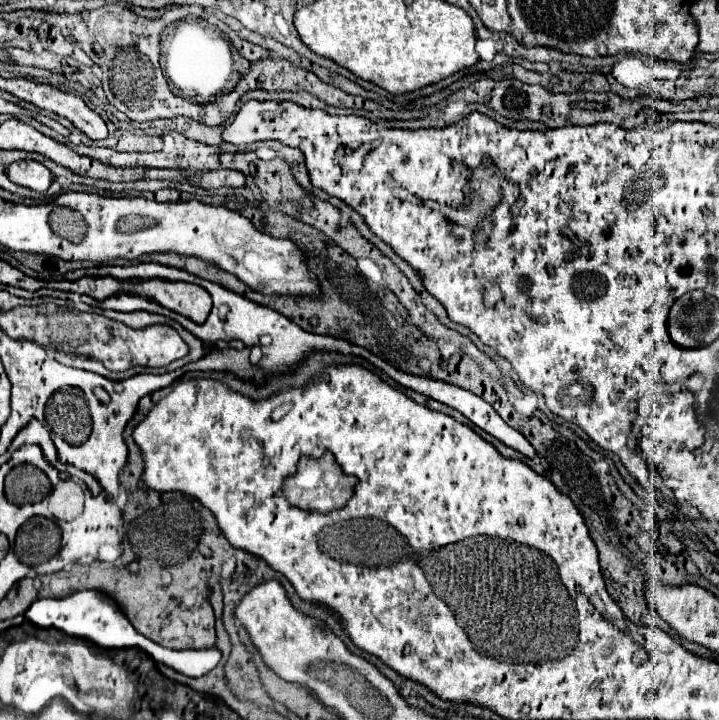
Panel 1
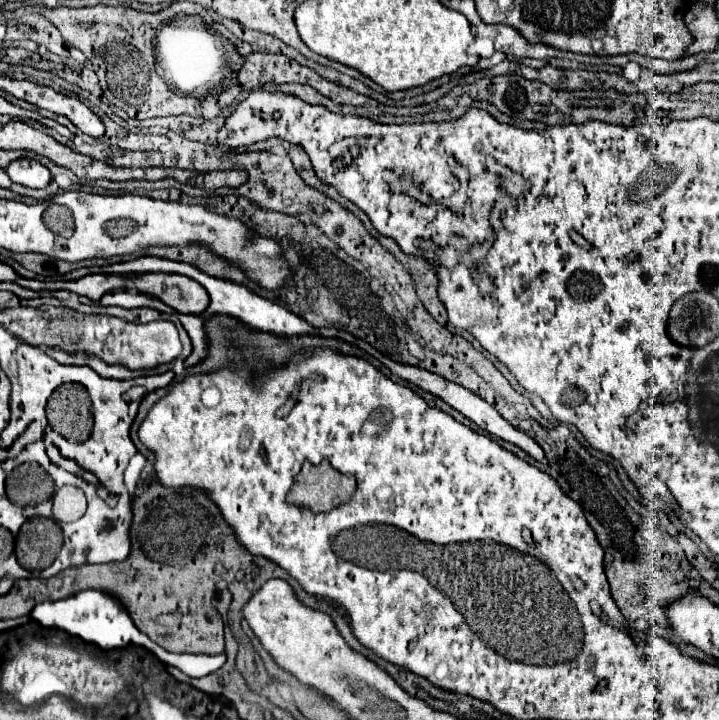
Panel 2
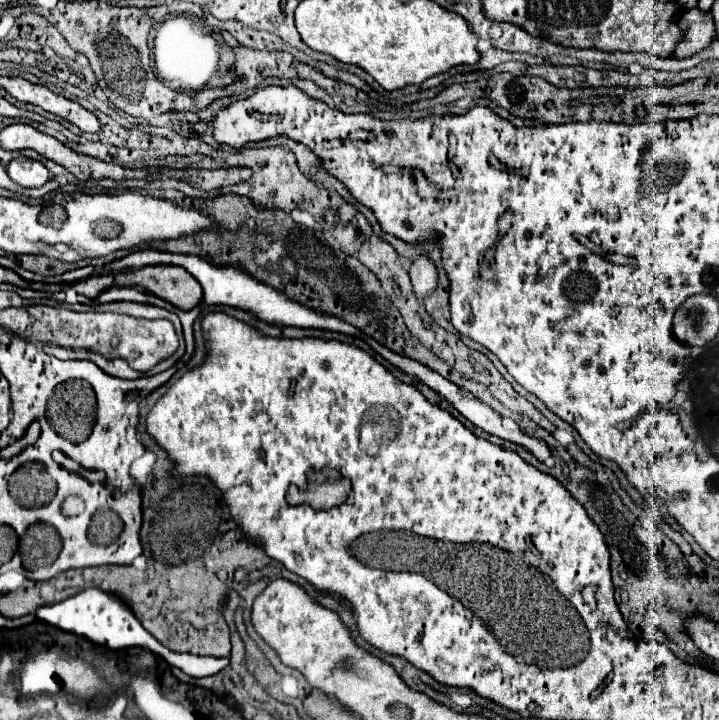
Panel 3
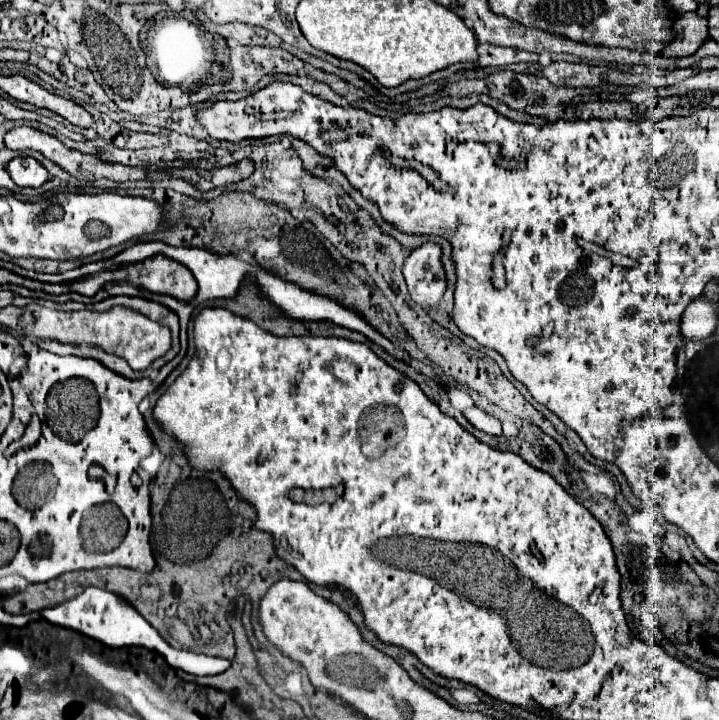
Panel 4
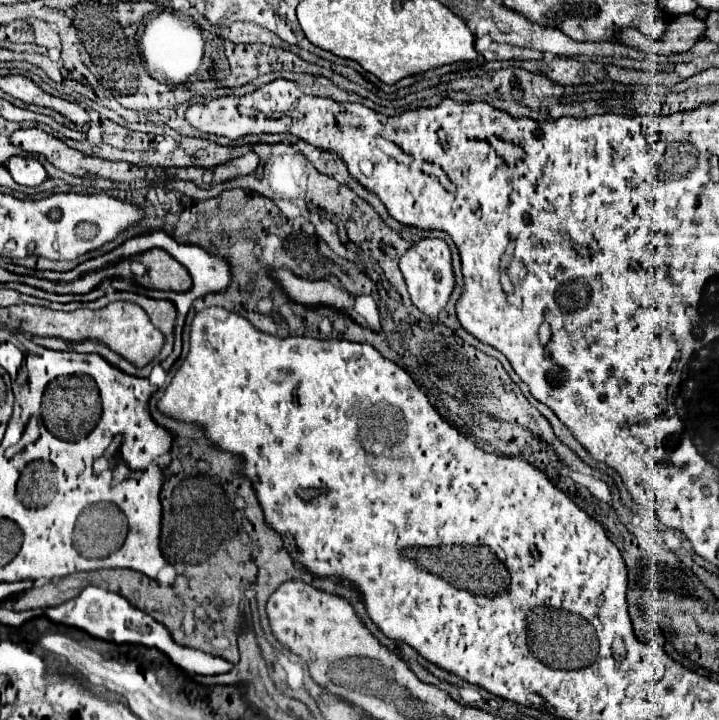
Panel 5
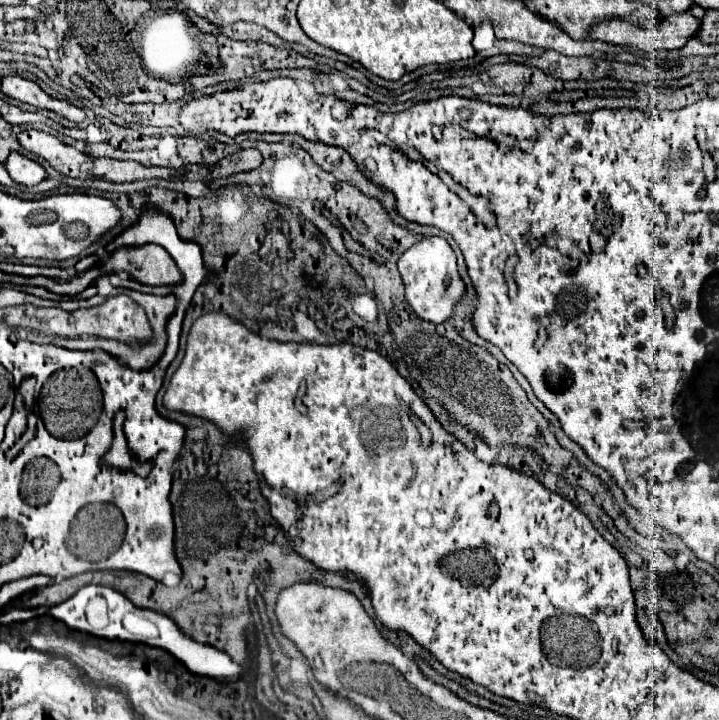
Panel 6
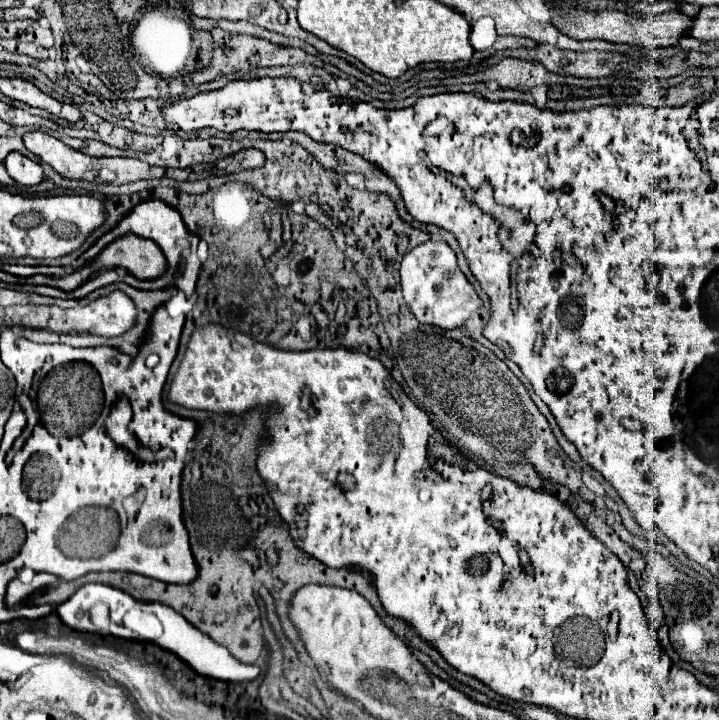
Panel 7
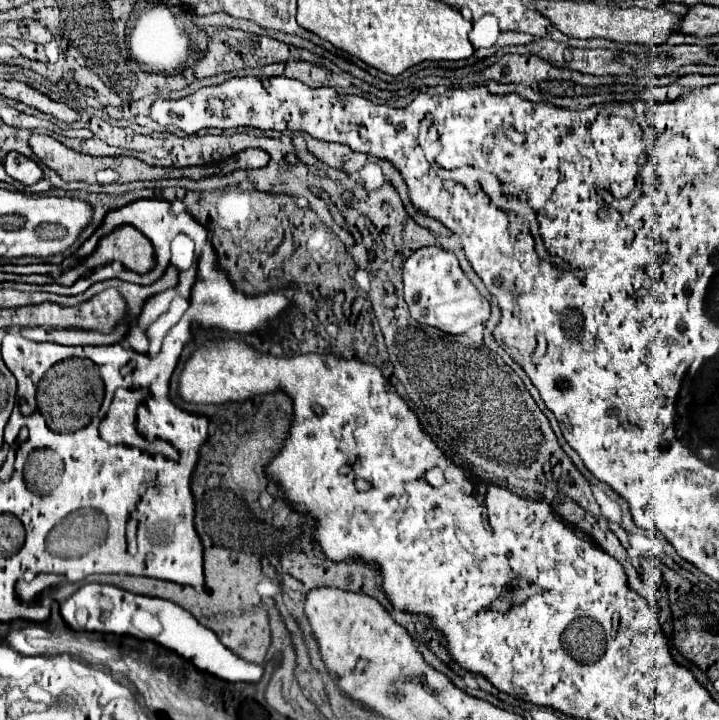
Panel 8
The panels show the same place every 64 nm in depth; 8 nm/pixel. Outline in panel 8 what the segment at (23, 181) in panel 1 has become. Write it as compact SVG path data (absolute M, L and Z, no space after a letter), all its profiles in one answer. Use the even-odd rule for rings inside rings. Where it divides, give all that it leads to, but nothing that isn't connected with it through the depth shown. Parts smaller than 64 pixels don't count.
M10 152L4 158L4 168L6 168L8 176L22 182L24 186L32 186L44 176L42 168L32 158L26 158L26 156L18 154L18 152Z

